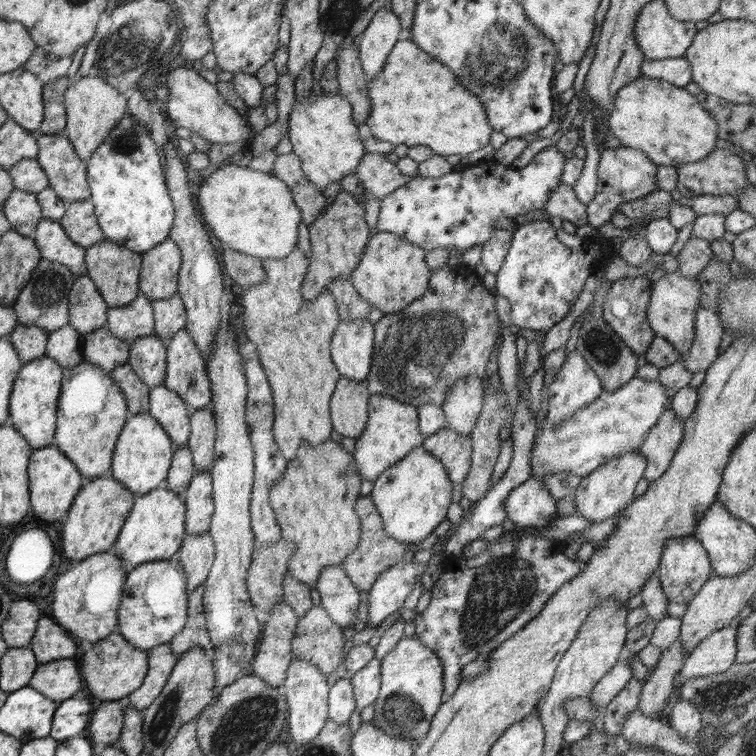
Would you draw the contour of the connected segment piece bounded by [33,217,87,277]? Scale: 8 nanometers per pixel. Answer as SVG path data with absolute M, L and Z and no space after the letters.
M42 217L33 239L42 259L64 264L76 277L87 274L86 248L72 242L59 221Z

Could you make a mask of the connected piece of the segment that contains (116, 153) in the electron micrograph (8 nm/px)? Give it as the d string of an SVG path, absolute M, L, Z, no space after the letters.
M126 111L122 120L108 133L102 144L87 162L88 184L97 223L105 238L141 254L154 248L169 238L174 214L174 205L166 184L166 174L162 174L160 155L151 135L142 125L138 125Z

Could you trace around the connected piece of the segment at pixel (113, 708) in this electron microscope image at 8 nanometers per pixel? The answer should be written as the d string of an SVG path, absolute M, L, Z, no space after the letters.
M103 701L100 707L91 715L90 741L93 745L104 744L113 746L118 743L125 715L124 702Z

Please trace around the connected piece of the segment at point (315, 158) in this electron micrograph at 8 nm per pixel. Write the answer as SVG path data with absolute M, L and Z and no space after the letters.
M312 91L309 97L304 97L301 101L295 98L292 110L288 115L288 130L286 139L301 160L302 171L315 187L323 191L331 182L339 182L348 176L355 174L356 167L364 154L364 144L358 137L358 125L353 120L351 104L342 95L332 93L314 94Z

